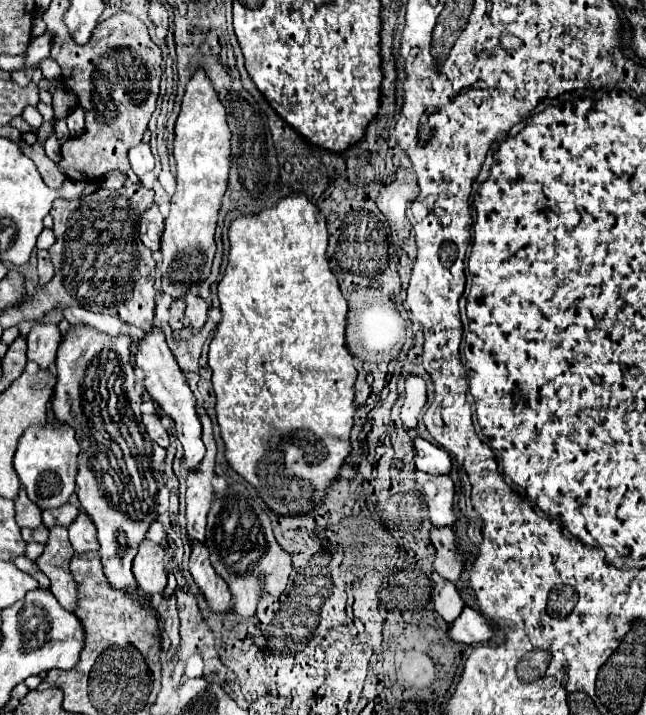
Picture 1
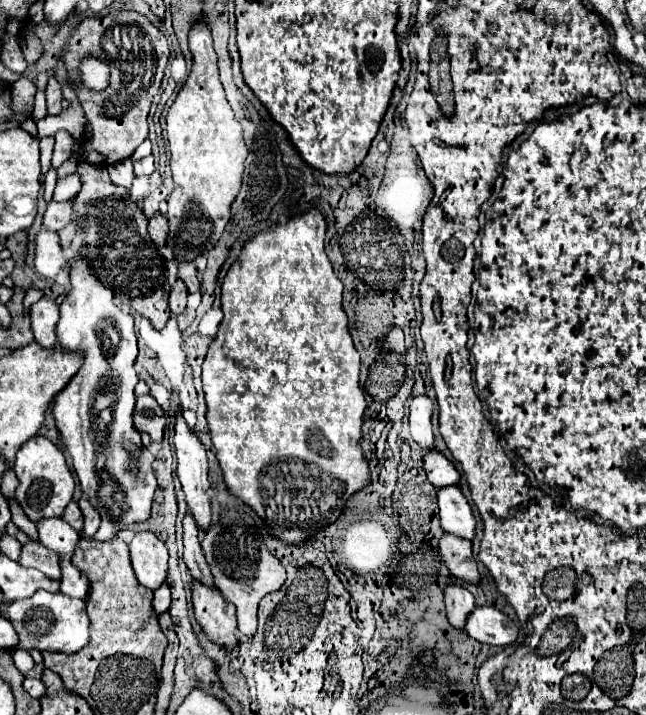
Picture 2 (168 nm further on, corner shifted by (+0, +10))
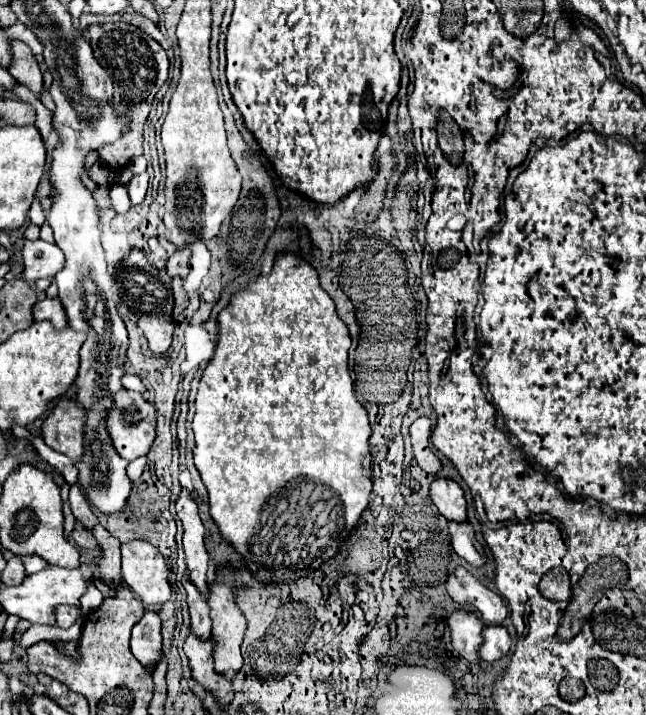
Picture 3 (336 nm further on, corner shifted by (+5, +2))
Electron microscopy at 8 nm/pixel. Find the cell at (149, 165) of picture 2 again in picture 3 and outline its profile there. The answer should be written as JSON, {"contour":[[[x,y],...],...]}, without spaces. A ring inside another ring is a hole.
{"contour":[[[147,173],[135,175],[135,177],[131,179],[131,183],[129,183],[127,189],[129,189],[129,197],[131,197],[131,203],[133,203],[133,205],[139,205],[139,203],[143,201],[145,189],[147,189],[147,179],[149,179]]]}

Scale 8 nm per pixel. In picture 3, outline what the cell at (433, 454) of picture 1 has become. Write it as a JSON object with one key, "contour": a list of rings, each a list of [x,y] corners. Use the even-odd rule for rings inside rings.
{"contour":[[[437,477],[431,483],[431,499],[437,505],[439,513],[447,521],[455,521],[455,523],[465,523],[467,521],[465,495],[463,495],[463,489],[455,481]]]}

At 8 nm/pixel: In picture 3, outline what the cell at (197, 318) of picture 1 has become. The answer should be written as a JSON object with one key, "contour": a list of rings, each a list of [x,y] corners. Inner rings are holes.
{"contour":[[[189,247],[177,249],[177,251],[169,257],[169,261],[167,261],[167,275],[169,275],[169,277],[179,275],[181,279],[185,279],[187,273],[189,273],[189,257],[191,257]]]}

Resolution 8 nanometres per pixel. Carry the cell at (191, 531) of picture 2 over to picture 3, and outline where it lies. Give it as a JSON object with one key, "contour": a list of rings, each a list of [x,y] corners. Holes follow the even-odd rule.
{"contour":[[[187,579],[183,581],[183,587],[187,591],[187,605],[191,615],[191,633],[195,633],[199,639],[207,641],[211,637],[211,617],[207,609],[207,599],[199,597],[195,585],[191,585]]]}

